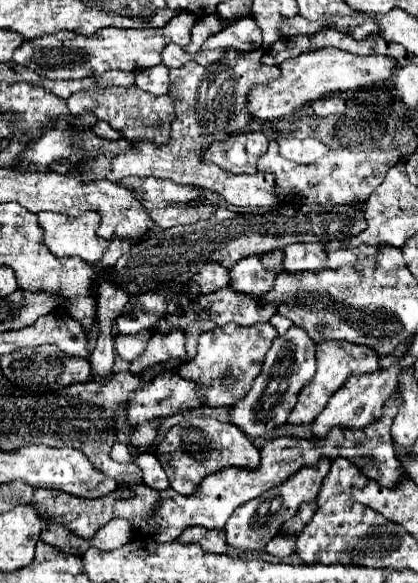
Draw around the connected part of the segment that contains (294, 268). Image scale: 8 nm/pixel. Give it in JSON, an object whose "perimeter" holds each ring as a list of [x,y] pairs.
{"perimeter":[[[298,243],[284,249],[284,267],[290,273],[318,271],[326,267],[326,249],[322,243]]]}

